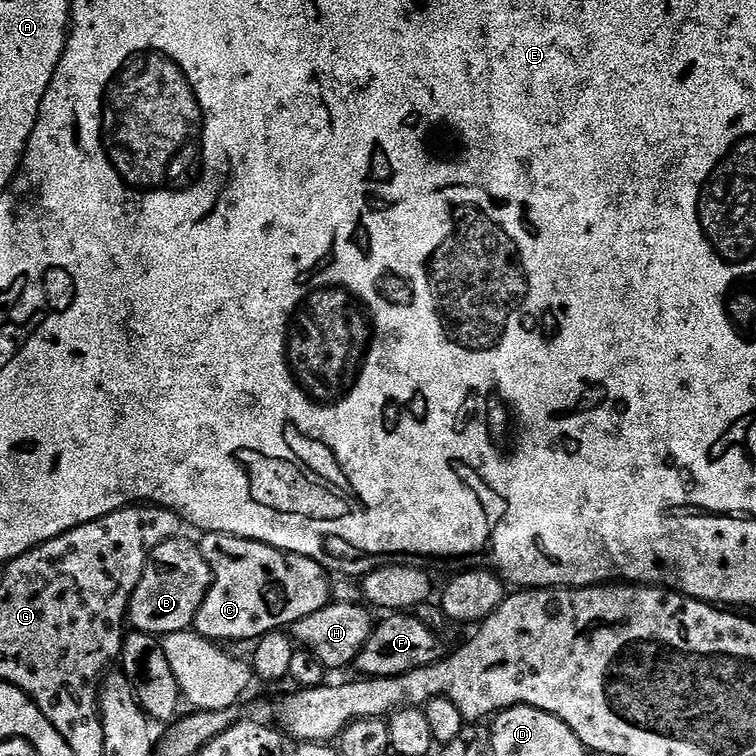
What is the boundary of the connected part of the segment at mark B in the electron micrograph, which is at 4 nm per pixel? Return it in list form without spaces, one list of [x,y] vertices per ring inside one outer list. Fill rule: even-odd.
[[[183,538],[162,542],[156,547],[154,563],[145,568],[134,590],[127,619],[135,631],[157,638],[191,629],[211,585],[212,571],[195,543]]]

